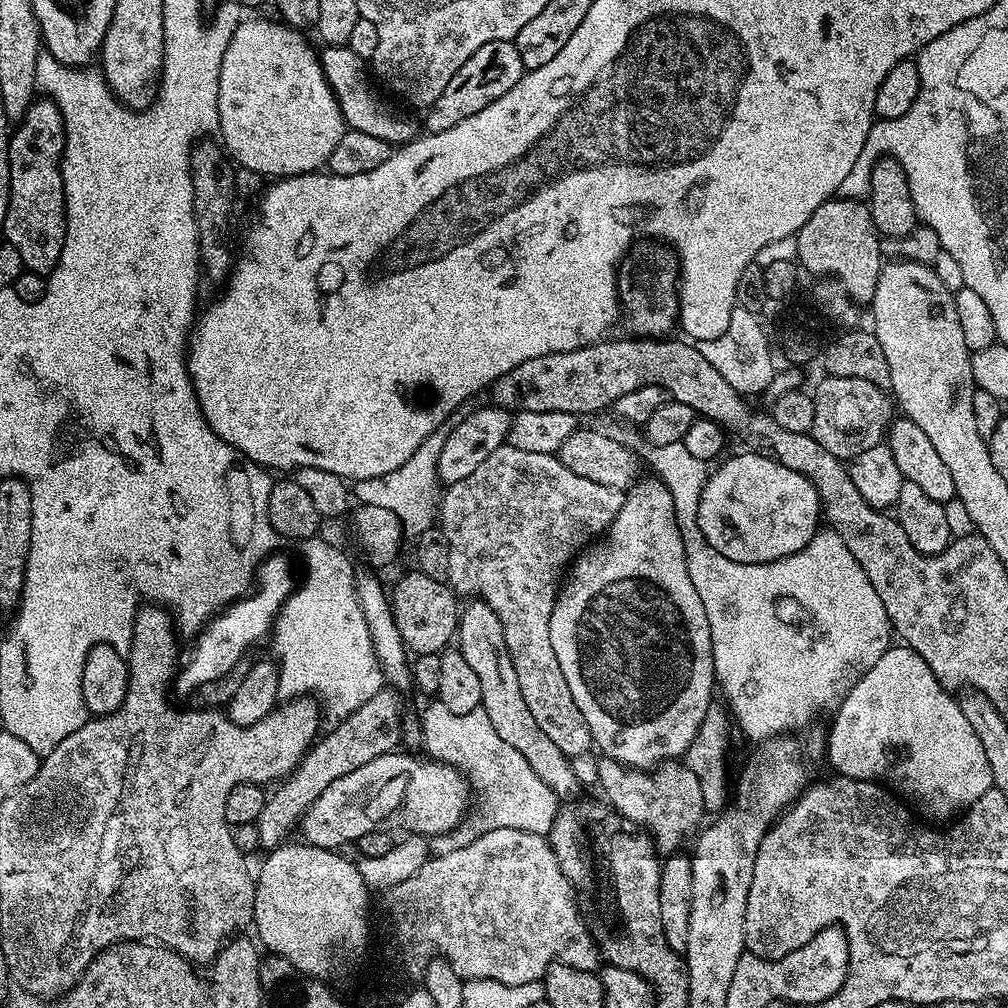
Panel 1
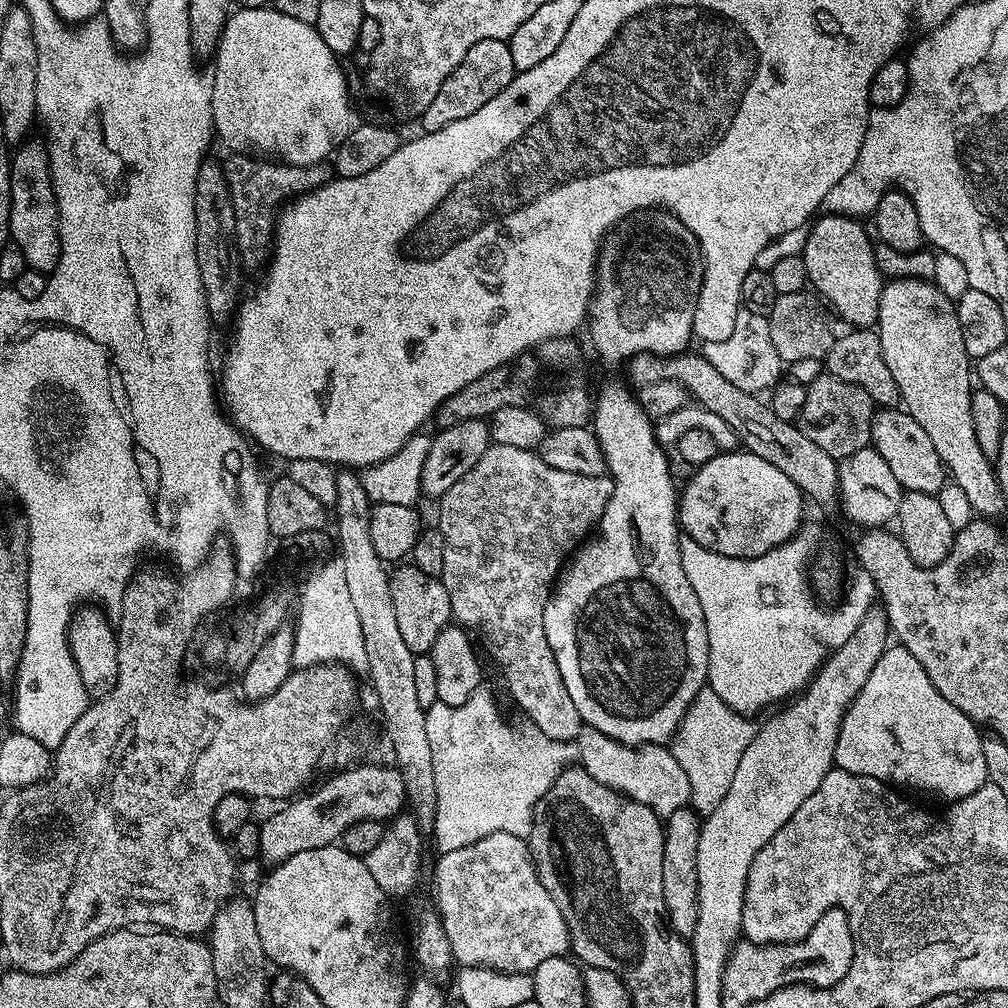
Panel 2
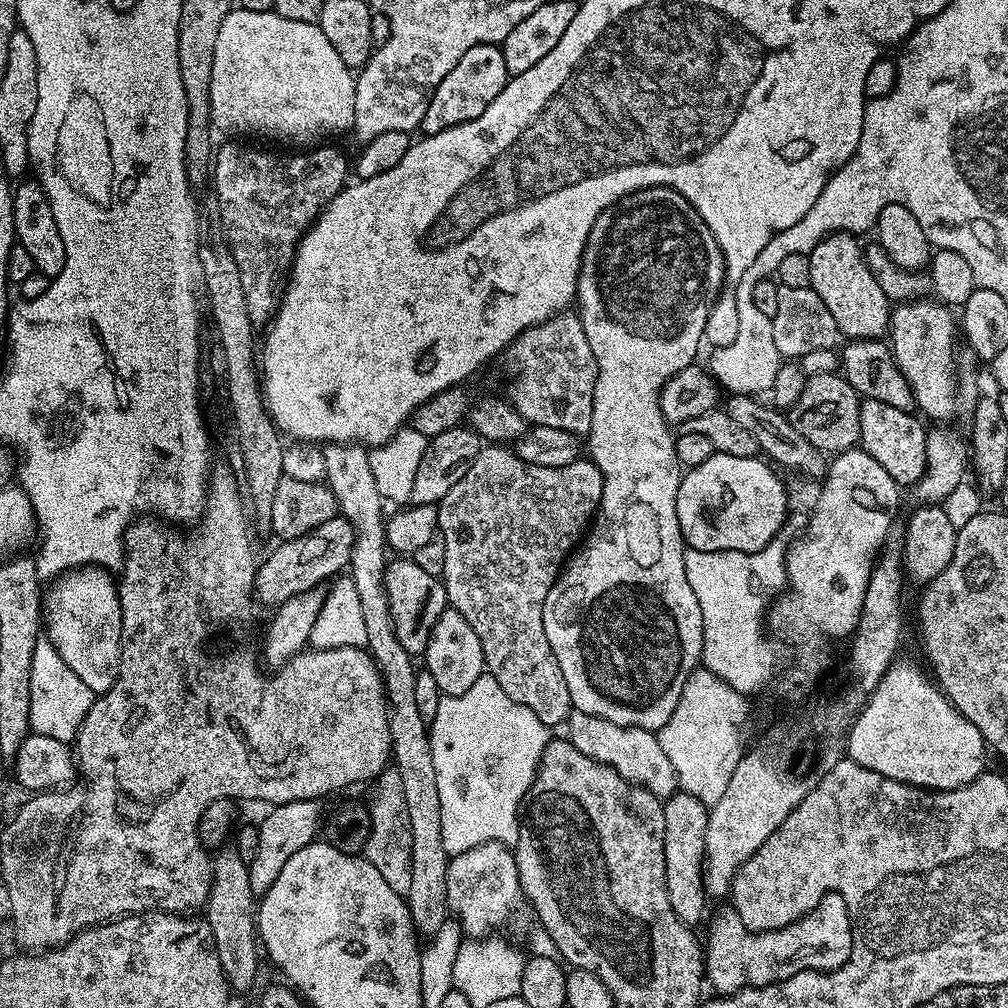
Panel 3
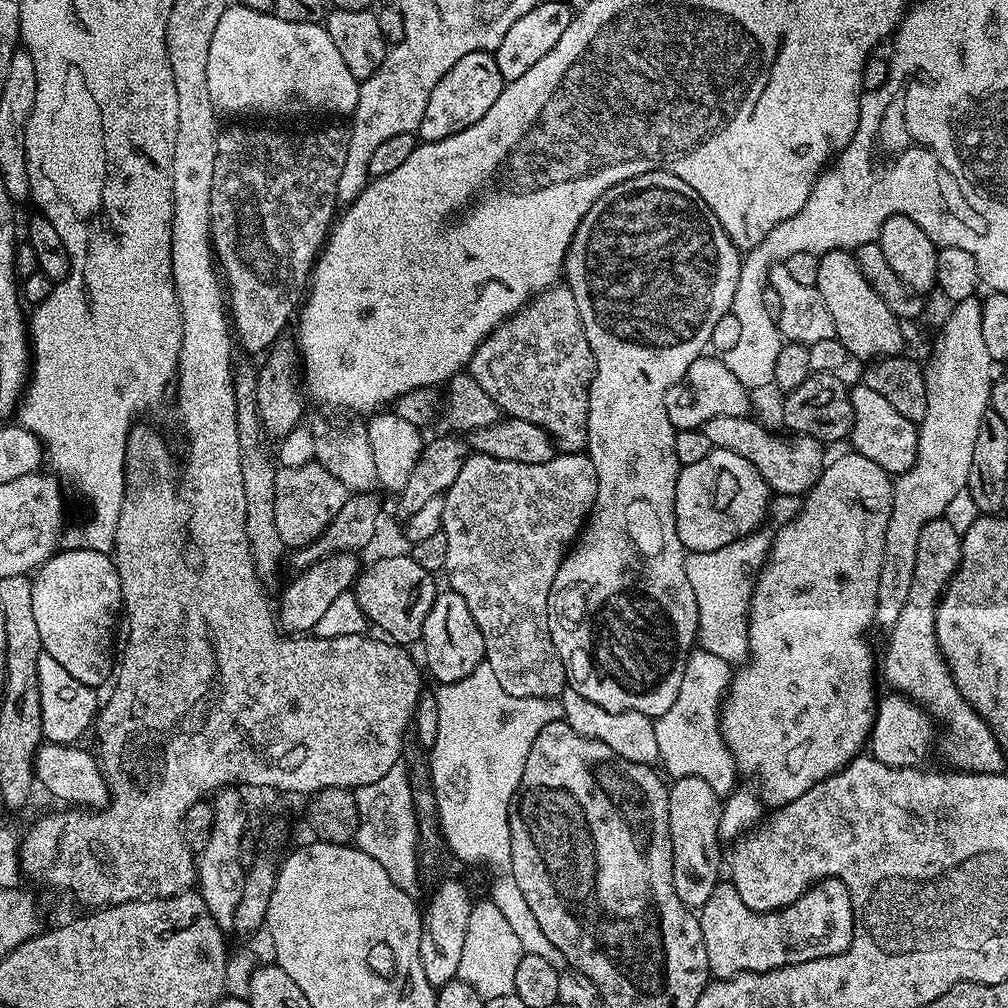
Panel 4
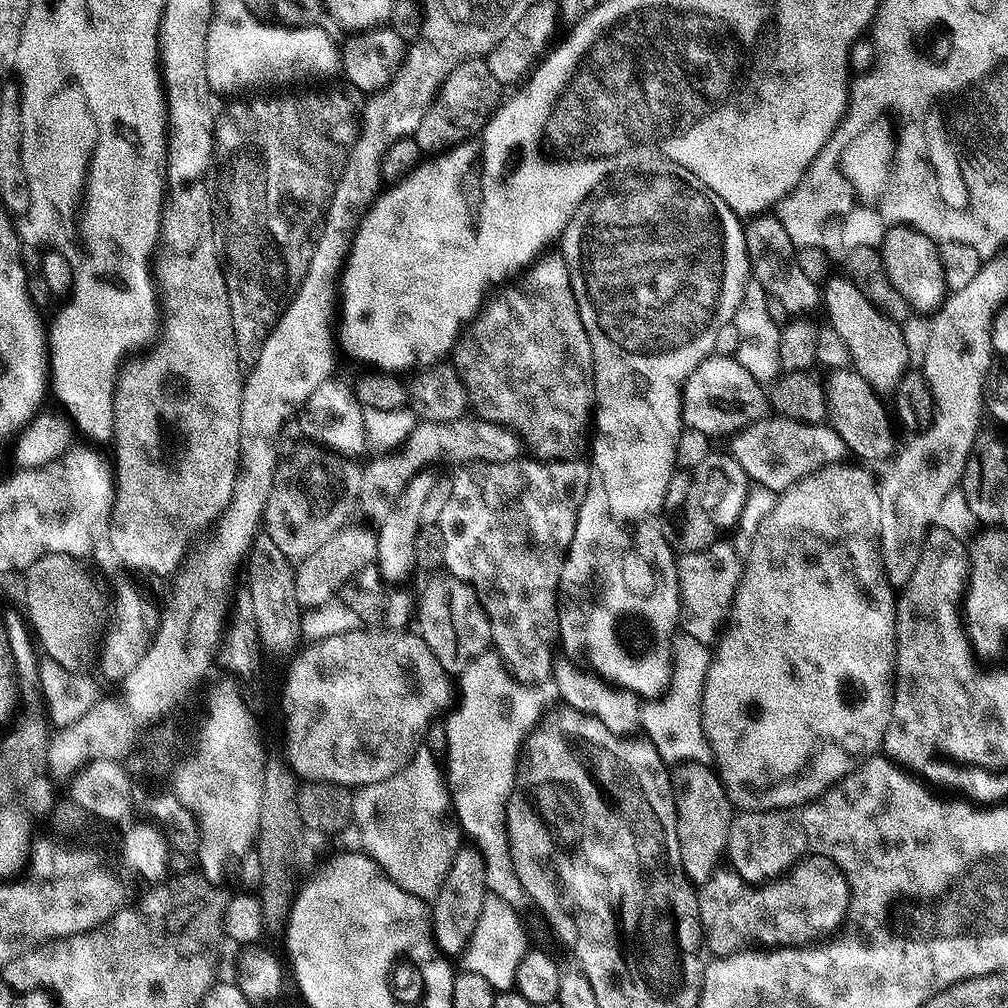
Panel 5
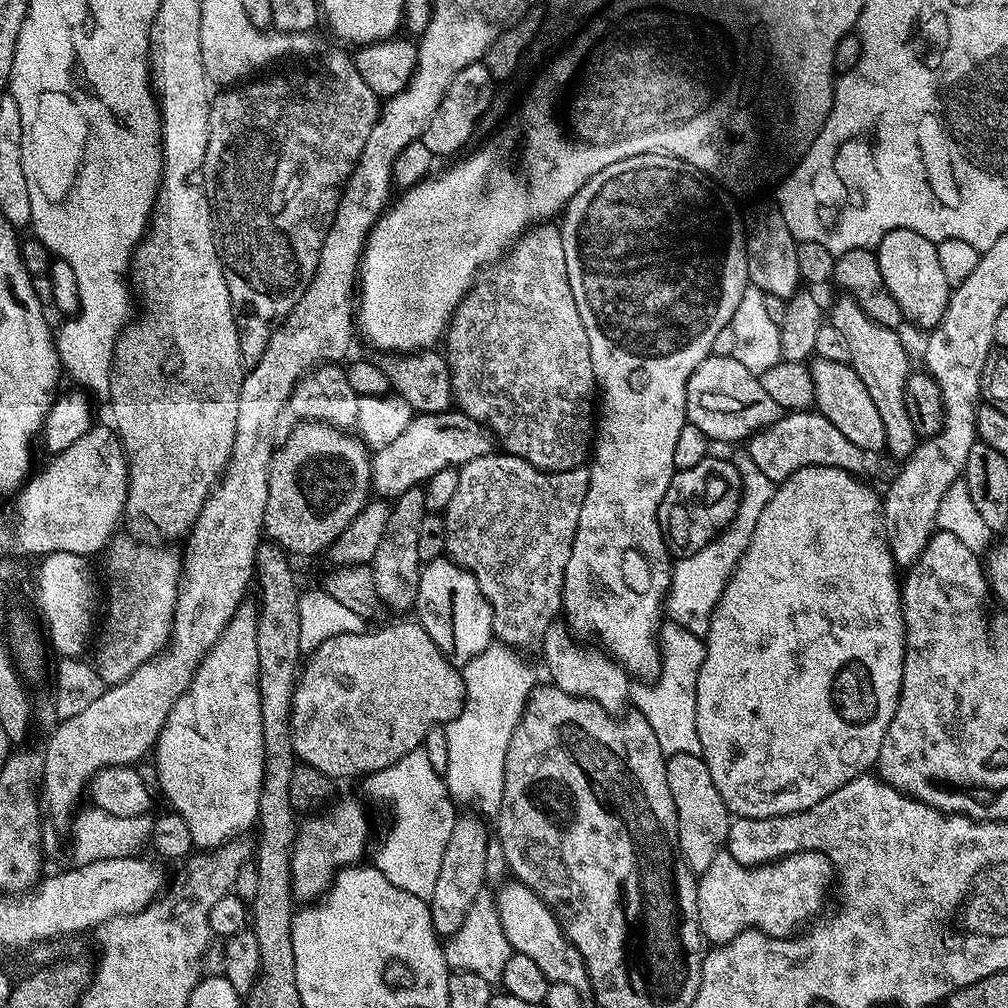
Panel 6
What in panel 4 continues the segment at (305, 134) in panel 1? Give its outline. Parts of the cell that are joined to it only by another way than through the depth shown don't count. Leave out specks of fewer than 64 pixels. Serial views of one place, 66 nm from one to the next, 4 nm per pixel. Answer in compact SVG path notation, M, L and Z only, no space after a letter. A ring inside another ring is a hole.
M239 2L227 8L222 18L218 18L218 26L214 26L214 38L210 38L210 55L206 57L206 87L210 90L210 102L217 113L229 112L232 116L238 115L239 112L257 112L260 116L300 116L303 112L337 112L338 115L348 118L356 111L360 93L360 81L354 78L354 74L350 74L346 62L342 62L342 54L338 54L338 46L334 46L334 38L330 38L328 29L323 23L286 22L271 12L250 10Z

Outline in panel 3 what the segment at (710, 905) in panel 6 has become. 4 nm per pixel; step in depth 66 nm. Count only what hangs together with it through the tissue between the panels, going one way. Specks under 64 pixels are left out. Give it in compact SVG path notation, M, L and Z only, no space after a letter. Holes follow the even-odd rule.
M827 892L821 900L800 920L793 920L784 928L775 928L769 932L752 932L742 922L735 908L725 906L712 920L712 929L706 936L706 955L704 971L707 983L713 993L733 996L743 988L761 988L767 984L776 984L779 980L790 978L799 972L832 972L841 968L852 953L852 919L846 902L840 892Z

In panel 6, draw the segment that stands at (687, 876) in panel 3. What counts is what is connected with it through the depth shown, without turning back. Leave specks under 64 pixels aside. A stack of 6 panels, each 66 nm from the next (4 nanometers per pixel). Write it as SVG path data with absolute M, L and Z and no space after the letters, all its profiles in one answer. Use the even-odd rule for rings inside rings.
M674 754L665 759L666 782L670 786L670 798L674 798L674 810L678 818L678 846L680 857L687 862L693 873L699 874L714 862L714 858L728 842L730 813L726 802L710 778L710 770L704 757L694 754Z

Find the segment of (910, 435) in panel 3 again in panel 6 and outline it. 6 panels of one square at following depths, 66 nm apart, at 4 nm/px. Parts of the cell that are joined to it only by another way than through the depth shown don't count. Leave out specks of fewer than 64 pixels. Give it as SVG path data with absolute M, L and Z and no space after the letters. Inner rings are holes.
M816 358L811 361L810 367L816 395L815 411L834 422L834 426L838 426L838 430L854 442L854 446L862 446L862 450L881 451L886 438L886 430L882 430L882 417L870 399L870 390L862 386L862 378L858 378L852 365Z

